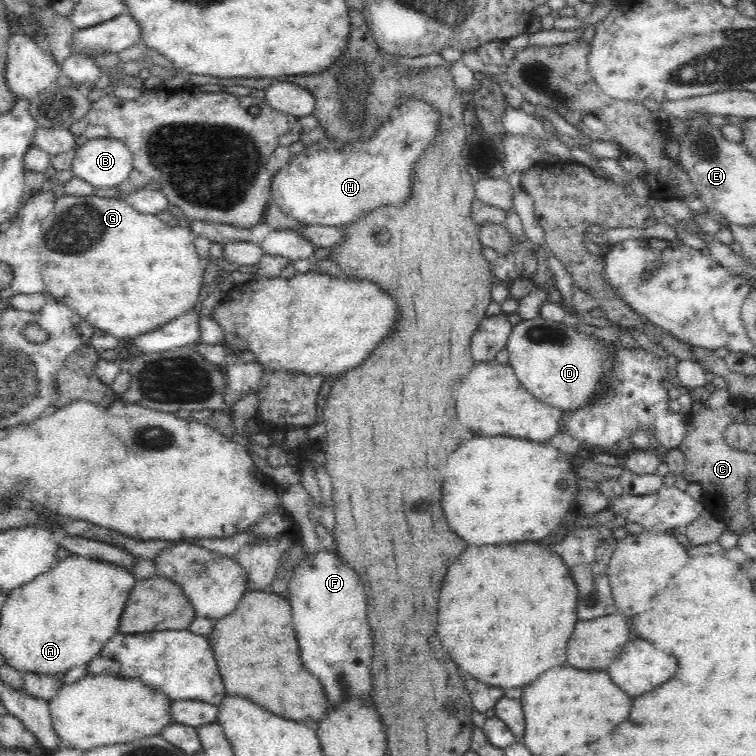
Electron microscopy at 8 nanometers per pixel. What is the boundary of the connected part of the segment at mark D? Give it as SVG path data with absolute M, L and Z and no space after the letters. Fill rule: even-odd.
M540 314L530 320L521 320L510 328L504 348L508 351L508 365L514 369L520 384L534 397L546 404L551 404L563 412L582 408L588 400L596 396L596 390L602 388L602 378L612 370L612 359L616 345L602 349L603 340L596 335L582 334L574 329L574 322L554 322L542 318Z

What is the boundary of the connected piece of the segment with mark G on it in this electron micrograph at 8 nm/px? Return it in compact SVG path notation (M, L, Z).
M63 195L57 198L56 206L52 213L44 220L42 232L39 238L38 250L41 256L42 279L46 290L55 302L65 304L71 308L76 315L88 321L94 328L99 328L104 333L111 334L118 339L134 339L160 328L169 320L174 320L177 316L182 316L192 312L203 286L204 264L199 258L190 228L169 226L160 221L154 214L142 214L130 205L126 198L98 198L98 196L72 196Z

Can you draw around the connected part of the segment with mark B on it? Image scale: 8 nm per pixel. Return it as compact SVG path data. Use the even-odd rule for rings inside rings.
M96 138L76 150L71 170L95 190L110 190L124 183L135 169L133 155L126 144L120 140Z

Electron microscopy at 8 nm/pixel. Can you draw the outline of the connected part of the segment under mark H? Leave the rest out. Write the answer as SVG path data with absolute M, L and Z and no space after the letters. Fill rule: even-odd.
M406 99L399 107L393 108L388 120L383 122L372 138L364 144L344 145L344 148L339 148L335 140L322 137L320 142L306 146L298 156L292 157L286 166L280 168L280 172L274 176L271 183L270 195L273 202L284 212L284 215L298 220L305 226L320 224L334 227L356 223L360 216L370 212L372 208L402 205L412 187L411 171L415 161L435 140L438 118L440 113L434 111L430 103Z

